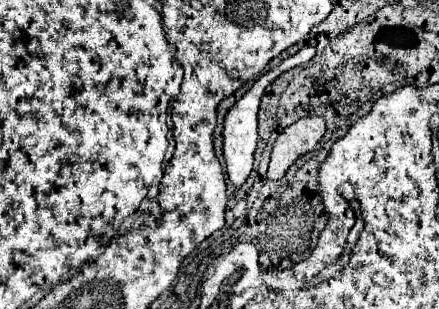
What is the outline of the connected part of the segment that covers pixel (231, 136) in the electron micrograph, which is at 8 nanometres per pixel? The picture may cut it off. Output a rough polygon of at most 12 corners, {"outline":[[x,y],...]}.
{"outline":[[303,46],[263,74],[227,112],[223,156],[227,176],[241,186],[257,146],[263,90],[283,72],[309,62]]}

